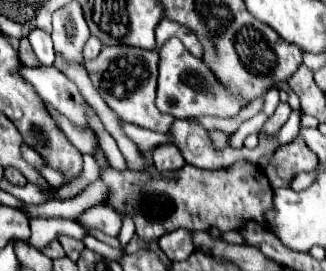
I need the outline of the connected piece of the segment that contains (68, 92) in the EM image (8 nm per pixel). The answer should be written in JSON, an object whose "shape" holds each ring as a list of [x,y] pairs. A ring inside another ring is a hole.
{"shape":[[[20,65],[20,75],[34,85],[36,93],[52,103],[62,115],[66,115],[74,125],[78,127],[88,127],[86,117],[84,117],[84,97],[76,89],[76,85],[54,65],[38,65],[38,67],[28,67]]]}

